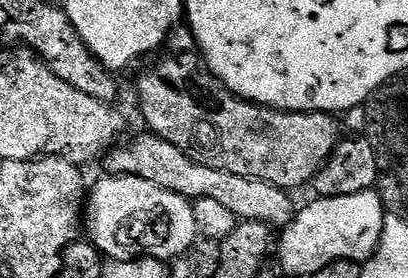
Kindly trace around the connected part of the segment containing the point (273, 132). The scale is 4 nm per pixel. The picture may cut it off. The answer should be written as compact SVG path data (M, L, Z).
M194 52L173 55L163 60L157 71L147 72L137 83L137 95L141 98L141 115L149 126L146 128L160 139L171 141L191 161L199 161L207 169L223 169L223 173L267 181L276 187L294 189L304 183L306 186L333 156L333 150L343 138L342 124L338 120L337 124L333 120L336 118L324 111L276 111L274 107L260 107L248 99L238 99L211 74L200 54Z

